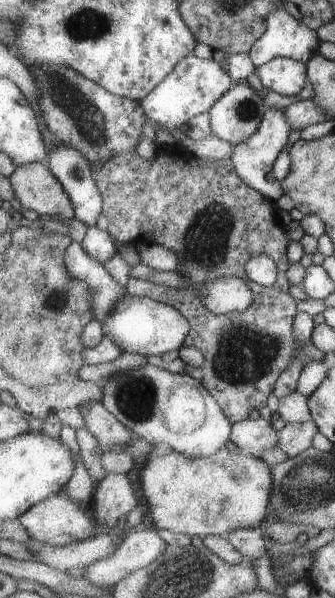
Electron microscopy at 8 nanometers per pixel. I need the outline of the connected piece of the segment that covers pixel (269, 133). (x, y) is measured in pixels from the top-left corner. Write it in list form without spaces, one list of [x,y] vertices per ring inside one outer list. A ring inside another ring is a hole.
[[[268,107],[259,130],[246,142],[235,145],[232,156],[240,178],[245,180],[248,186],[255,188],[258,192],[263,192],[274,202],[278,202],[285,195],[283,181],[276,180],[272,170],[274,170],[274,162],[278,160],[280,152],[286,148],[286,144],[290,140],[290,132],[293,129],[291,122],[287,119],[287,108]]]

